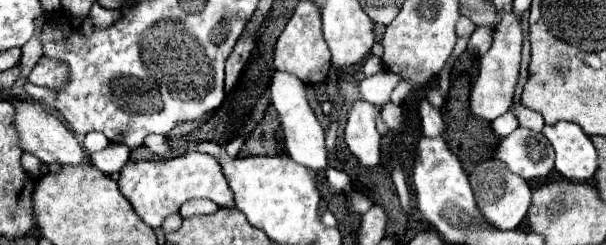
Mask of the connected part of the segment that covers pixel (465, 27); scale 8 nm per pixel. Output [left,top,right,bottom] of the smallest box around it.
[456,16,476,36]

